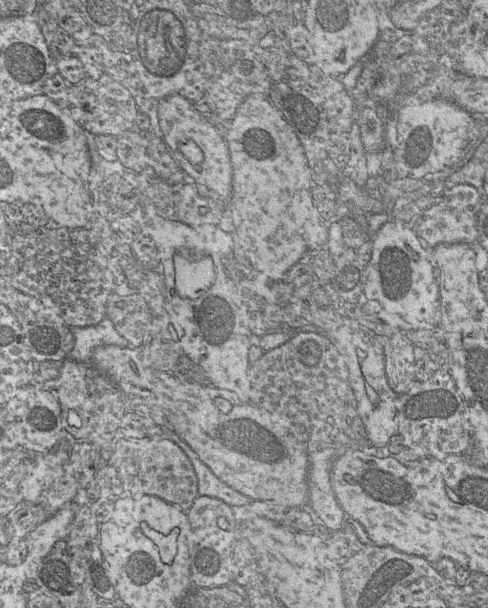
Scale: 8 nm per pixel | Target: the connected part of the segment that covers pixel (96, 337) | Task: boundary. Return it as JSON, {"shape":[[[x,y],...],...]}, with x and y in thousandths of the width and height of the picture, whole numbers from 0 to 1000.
{"shape":[[[211,523],[203,531],[184,536],[148,539],[152,569],[139,589],[186,599],[189,579],[209,567],[236,567],[248,572],[273,571],[234,538],[232,530]]]}

